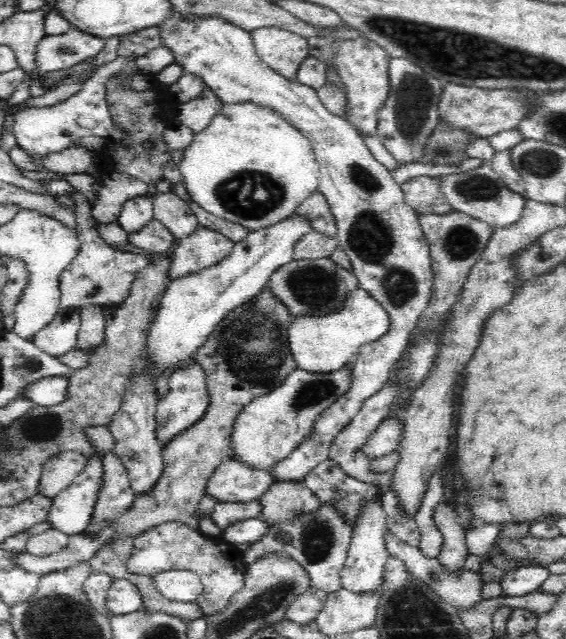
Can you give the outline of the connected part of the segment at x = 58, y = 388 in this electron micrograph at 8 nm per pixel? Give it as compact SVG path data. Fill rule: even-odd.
M47 376L25 388L23 397L35 401L39 406L55 406L65 402L69 394L69 379L63 376Z

